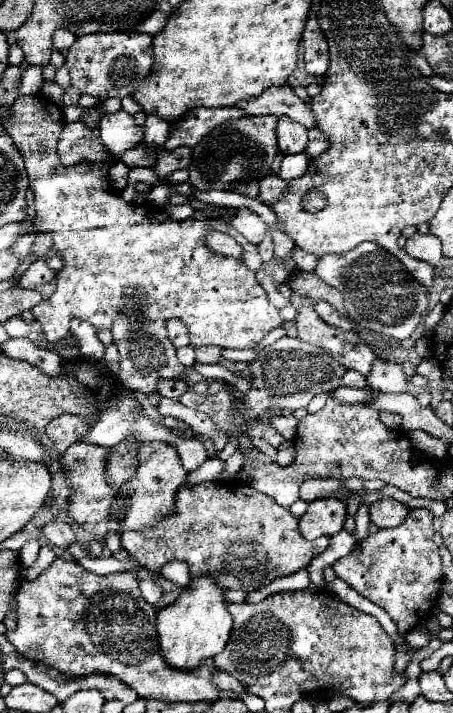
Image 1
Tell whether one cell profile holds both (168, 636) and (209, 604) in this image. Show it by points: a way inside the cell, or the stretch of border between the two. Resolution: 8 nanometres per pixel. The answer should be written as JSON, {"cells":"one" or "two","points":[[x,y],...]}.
{"cells":"one","points":[[188,620]]}

